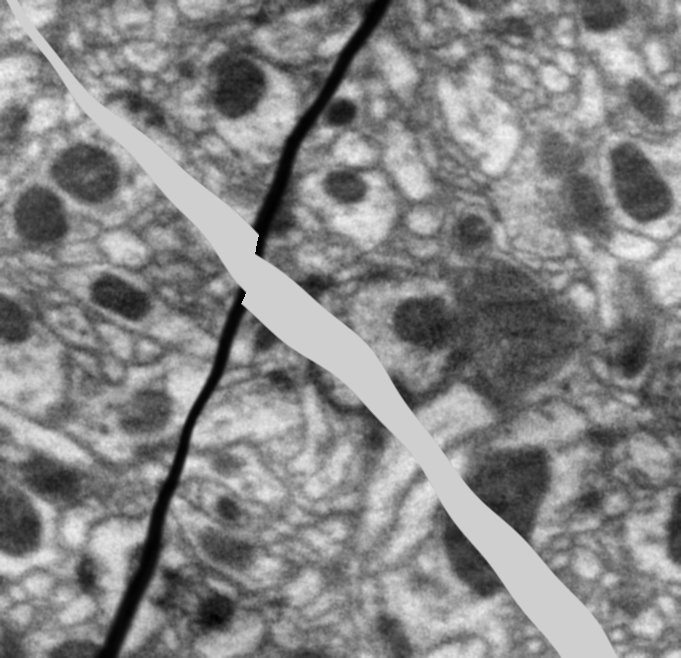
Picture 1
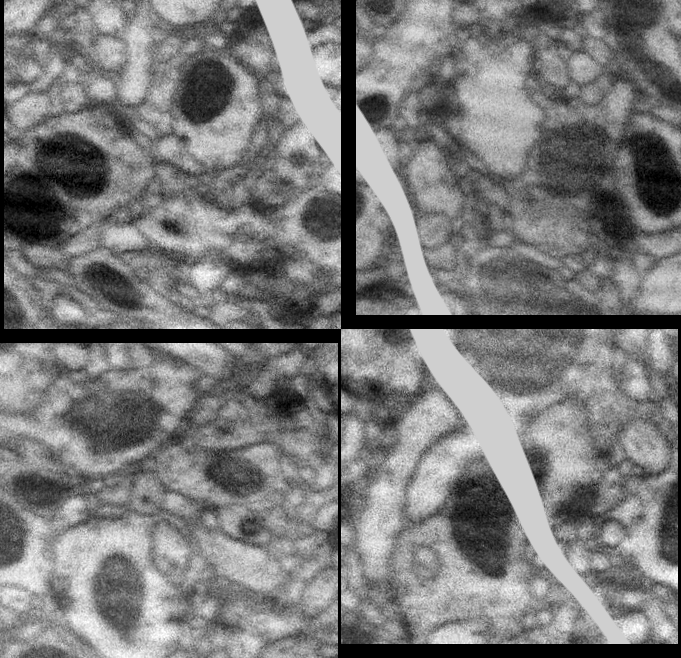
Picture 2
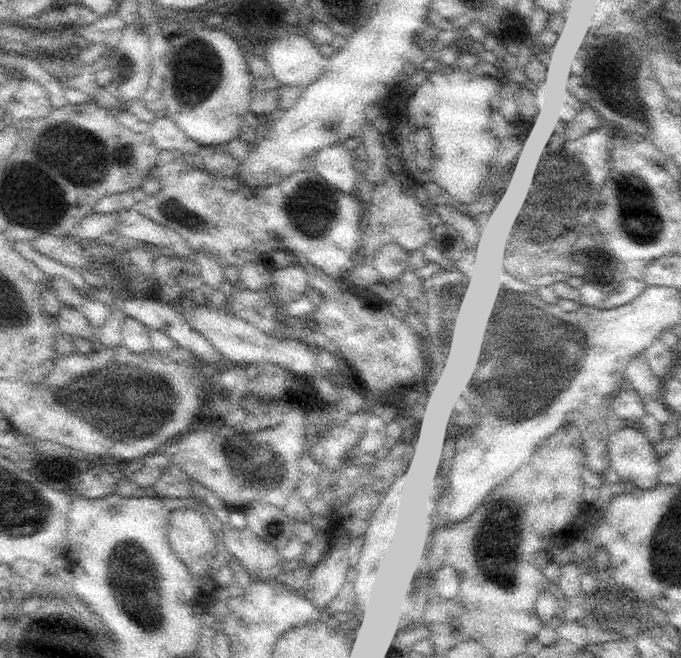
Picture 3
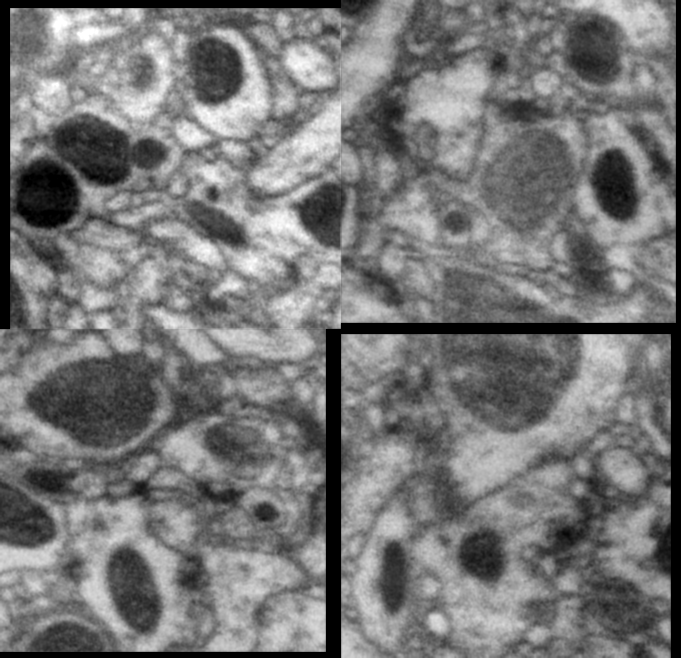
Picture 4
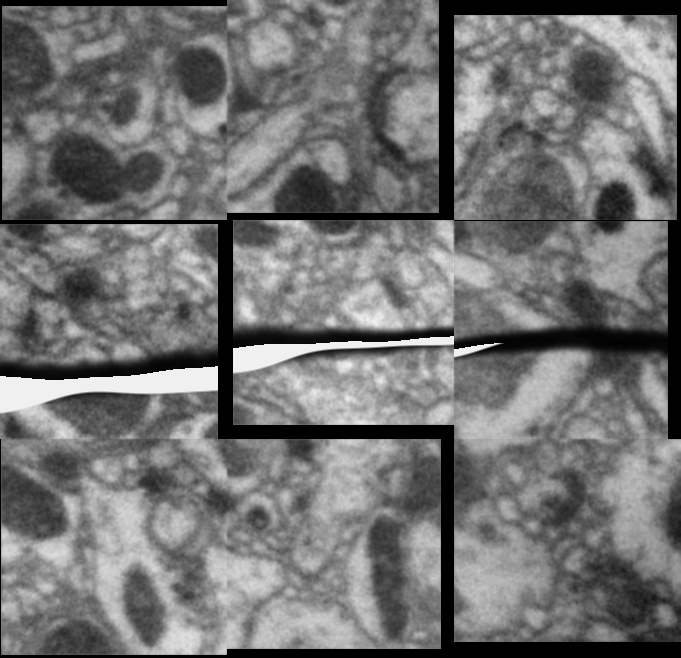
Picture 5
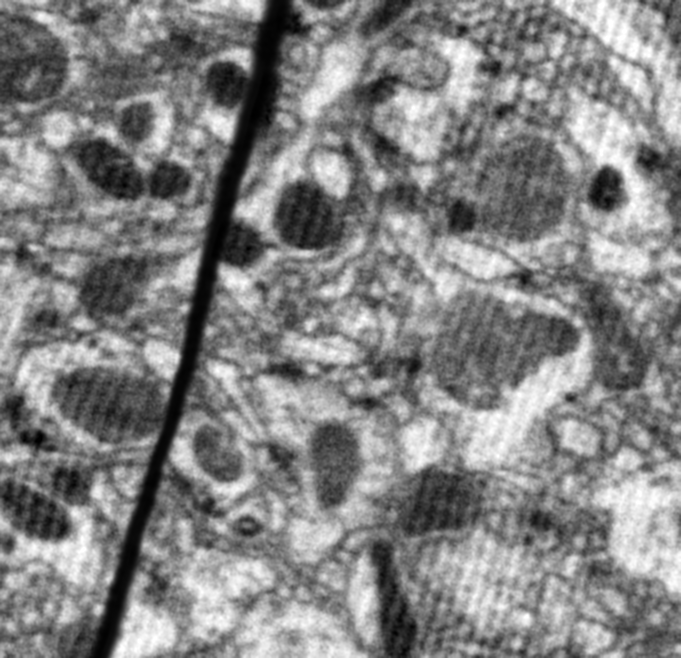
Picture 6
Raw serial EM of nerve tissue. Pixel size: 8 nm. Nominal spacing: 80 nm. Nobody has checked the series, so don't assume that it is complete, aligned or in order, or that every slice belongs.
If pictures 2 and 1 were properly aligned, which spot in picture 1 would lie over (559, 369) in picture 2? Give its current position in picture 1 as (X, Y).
(550, 376)

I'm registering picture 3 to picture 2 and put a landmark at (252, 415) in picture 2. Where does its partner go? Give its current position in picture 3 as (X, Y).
(275, 396)

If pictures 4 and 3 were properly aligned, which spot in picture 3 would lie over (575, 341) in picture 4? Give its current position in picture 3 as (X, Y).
(584, 333)

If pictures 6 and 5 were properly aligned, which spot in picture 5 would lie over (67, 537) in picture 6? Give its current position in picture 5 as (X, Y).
(54, 528)

